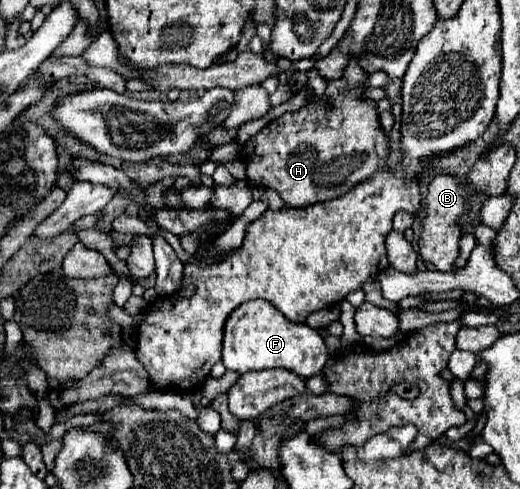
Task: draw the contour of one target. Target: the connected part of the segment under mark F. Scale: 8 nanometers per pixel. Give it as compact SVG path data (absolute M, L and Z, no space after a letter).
M250 300L238 306L238 310L230 314L224 326L222 362L228 370L236 370L240 374L264 368L284 368L296 372L300 378L310 378L320 374L328 356L328 348L318 330L310 328L308 324L286 320L266 300Z

